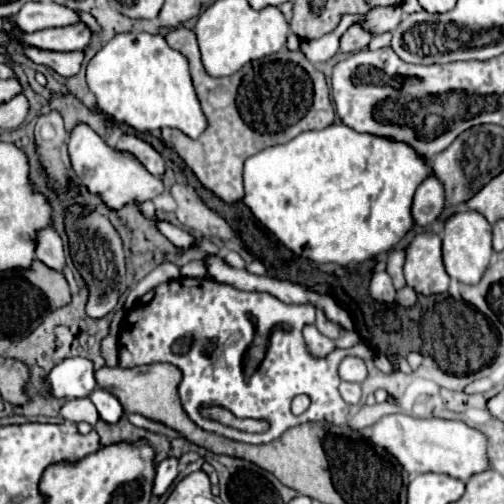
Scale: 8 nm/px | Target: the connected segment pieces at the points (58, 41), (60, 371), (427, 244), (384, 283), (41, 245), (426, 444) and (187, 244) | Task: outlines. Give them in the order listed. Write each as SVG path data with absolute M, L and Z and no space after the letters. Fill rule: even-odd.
M79 22L63 28L45 28L35 34L23 34L17 38L41 50L75 52L75 50L85 50L89 46L89 28L83 22Z
M65 358L47 376L57 398L85 398L97 388L93 362L87 358Z
M425 232L413 238L413 242L407 248L407 260L405 260L405 278L407 286L415 288L417 294L439 294L449 288L449 276L445 272L443 260L441 260L441 238L435 232Z
M377 272L371 278L371 286L369 286L369 294L379 300L379 302L387 302L391 304L395 300L395 288L391 282L391 276L387 272Z
M45 226L45 228L37 230L35 258L41 260L45 266L49 266L53 270L61 270L65 266L63 240L59 238L59 234L51 226Z
M391 414L371 426L369 440L397 458L401 468L409 474L443 472L453 478L467 480L471 474L487 470L487 438L479 430L473 430L457 420L423 420L405 414Z
M159 222L157 224L159 226L159 230L161 230L161 234L163 236L167 236L177 248L183 248L183 250L187 250L187 248L193 248L193 246L197 246L197 242L195 242L195 238L189 234L189 232L185 232L183 228L177 228L177 226L173 226L173 224L169 224L169 222Z

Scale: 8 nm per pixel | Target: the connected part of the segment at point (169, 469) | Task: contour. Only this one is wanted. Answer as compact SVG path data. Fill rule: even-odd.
M165 458L163 462L159 462L157 466L157 476L155 476L155 486L153 486L153 494L161 496L167 492L167 488L173 484L173 480L177 478L179 470L179 460L177 458Z

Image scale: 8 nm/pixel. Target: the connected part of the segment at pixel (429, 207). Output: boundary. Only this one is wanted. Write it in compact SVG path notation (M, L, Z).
M435 176L425 178L419 184L413 196L413 204L411 204L411 216L413 216L415 226L421 226L421 228L431 226L441 214L443 202L445 202L445 192L443 192L441 182Z

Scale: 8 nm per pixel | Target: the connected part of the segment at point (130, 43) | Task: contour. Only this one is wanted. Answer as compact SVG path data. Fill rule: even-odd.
M115 34L87 64L87 84L103 112L137 130L145 132L169 126L179 128L189 138L199 138L207 128L207 120L189 76L187 58L173 50L159 34Z

